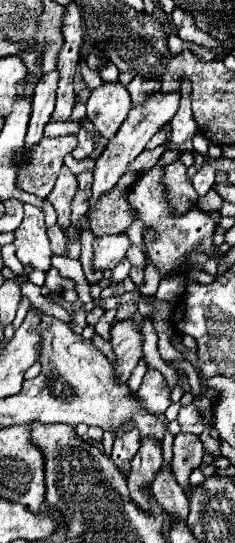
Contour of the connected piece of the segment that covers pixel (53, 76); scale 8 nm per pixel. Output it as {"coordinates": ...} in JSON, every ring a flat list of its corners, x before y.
{"coordinates":[[50,71,36,85,36,93,32,101,32,117,26,135,26,153,30,153,34,145,38,145,38,141,42,141,44,137,44,127,50,121,50,113,54,111,54,103,56,103,56,83,58,83,58,71]]}

